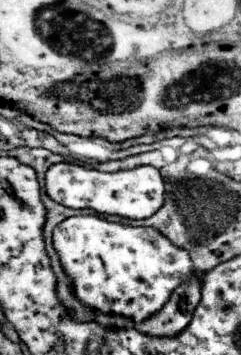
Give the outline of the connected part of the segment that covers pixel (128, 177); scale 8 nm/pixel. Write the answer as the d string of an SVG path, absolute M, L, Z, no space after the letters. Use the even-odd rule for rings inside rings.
M54 164L46 172L46 194L68 208L90 208L98 214L118 214L132 220L150 218L164 206L164 180L152 166L122 172L98 172L78 164ZM118 198L118 204L116 204Z

